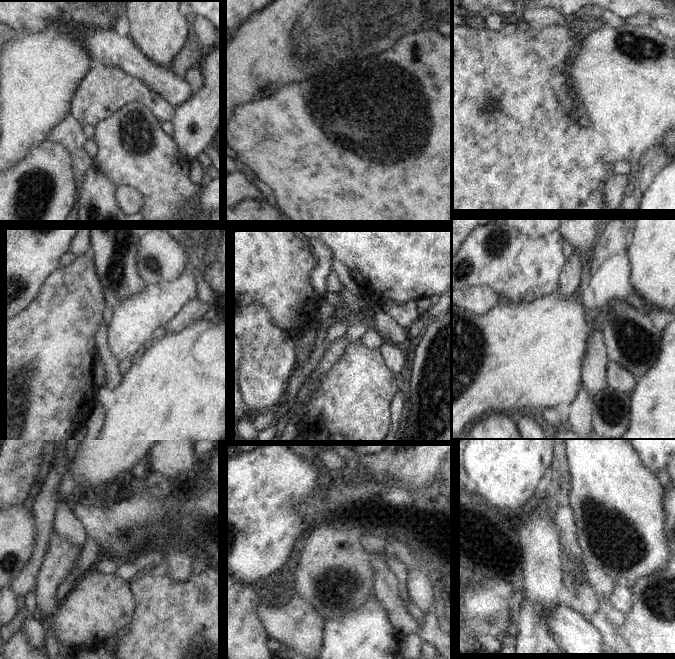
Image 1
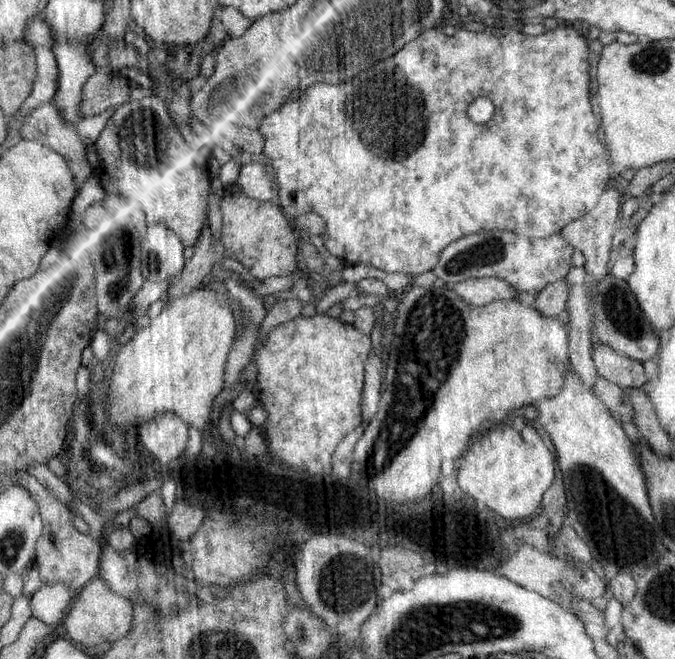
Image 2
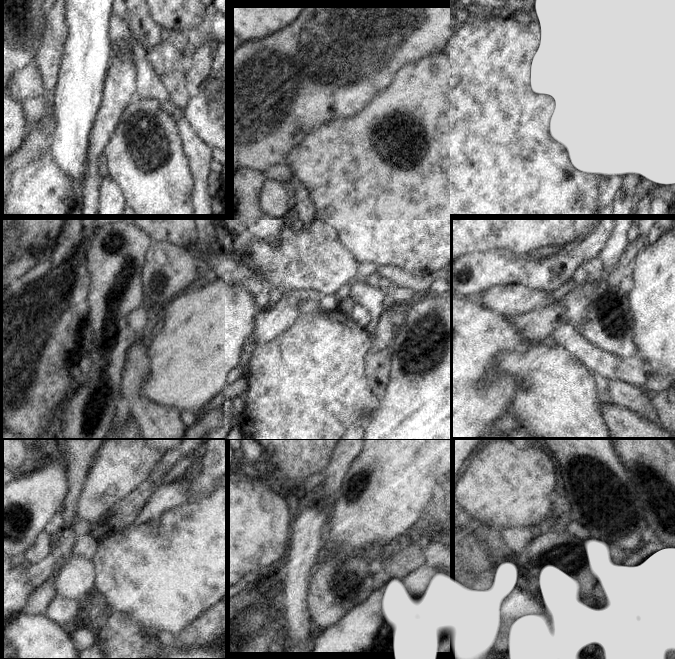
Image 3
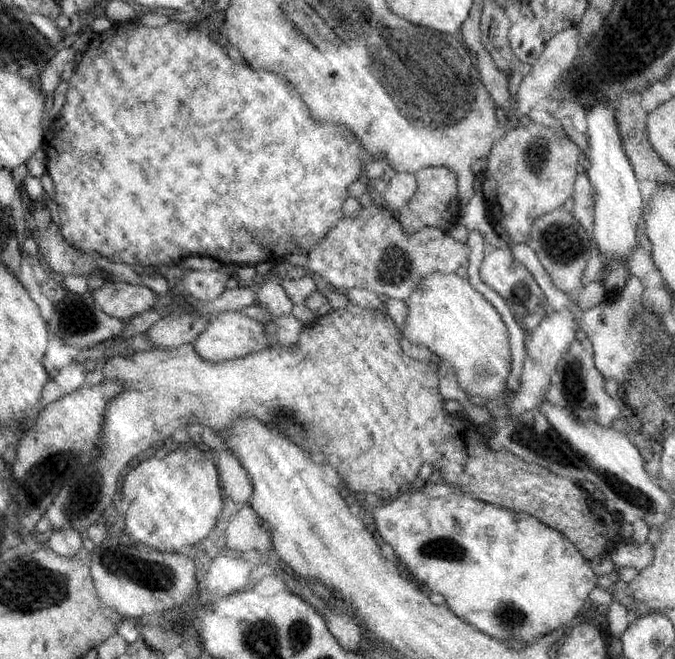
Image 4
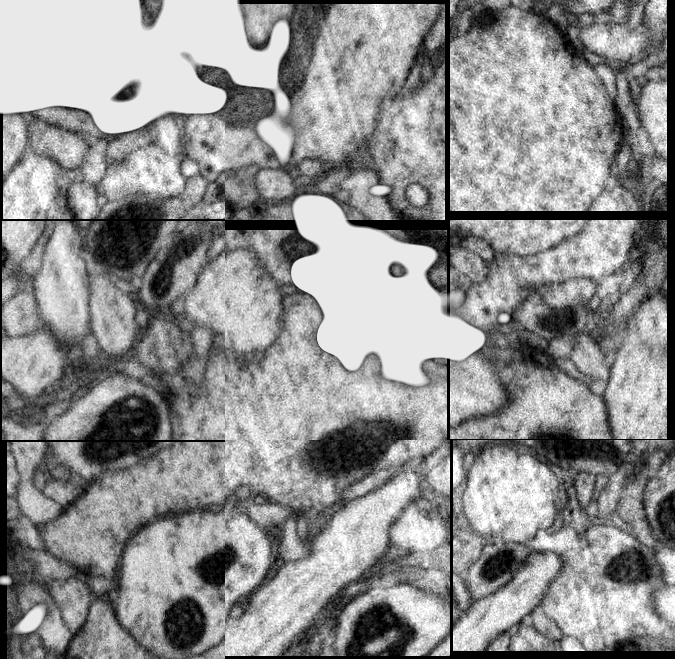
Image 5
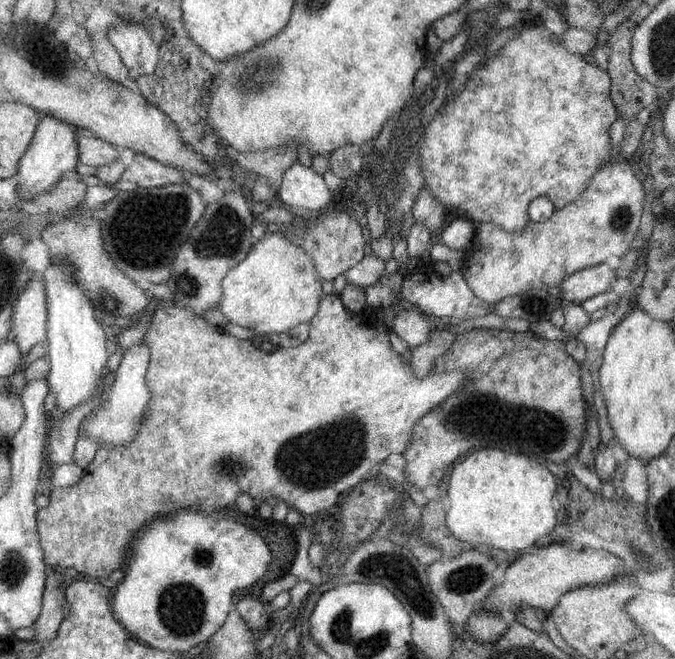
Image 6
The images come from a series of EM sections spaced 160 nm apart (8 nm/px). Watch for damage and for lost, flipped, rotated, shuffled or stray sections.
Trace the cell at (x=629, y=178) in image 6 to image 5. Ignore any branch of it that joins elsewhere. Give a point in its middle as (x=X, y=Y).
(x=603, y=246)

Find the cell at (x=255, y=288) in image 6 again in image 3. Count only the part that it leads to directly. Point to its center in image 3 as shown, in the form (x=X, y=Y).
(x=204, y=332)

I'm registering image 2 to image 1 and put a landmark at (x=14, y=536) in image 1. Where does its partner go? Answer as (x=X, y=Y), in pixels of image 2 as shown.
(x=14, y=542)

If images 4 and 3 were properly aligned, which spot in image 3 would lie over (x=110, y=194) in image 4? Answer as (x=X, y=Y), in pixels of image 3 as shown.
(x=554, y=186)

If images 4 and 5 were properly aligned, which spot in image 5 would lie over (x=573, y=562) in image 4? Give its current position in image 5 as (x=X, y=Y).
(x=119, y=568)

